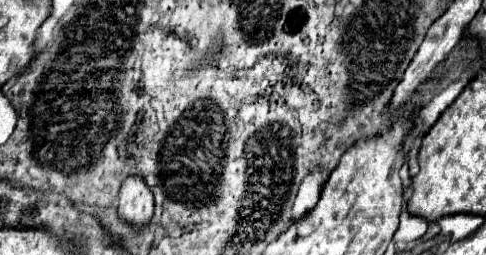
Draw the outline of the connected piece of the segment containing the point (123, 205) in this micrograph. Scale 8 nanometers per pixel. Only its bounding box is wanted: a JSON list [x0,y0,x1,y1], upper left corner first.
[118,174,154,228]

